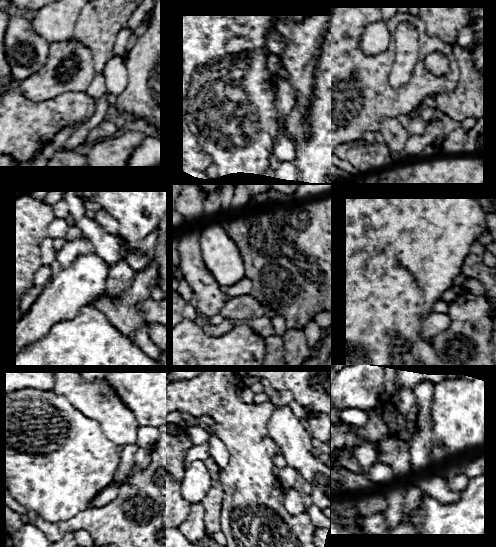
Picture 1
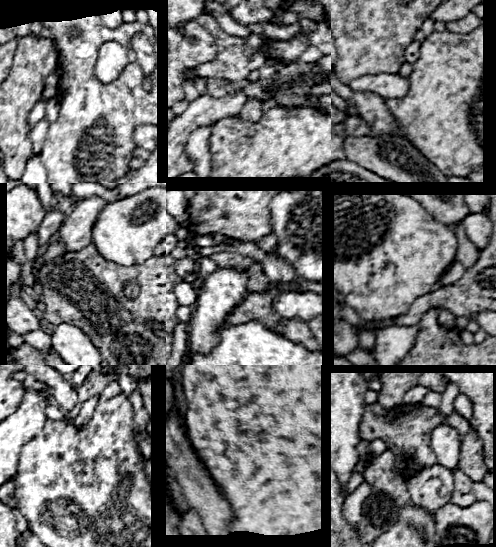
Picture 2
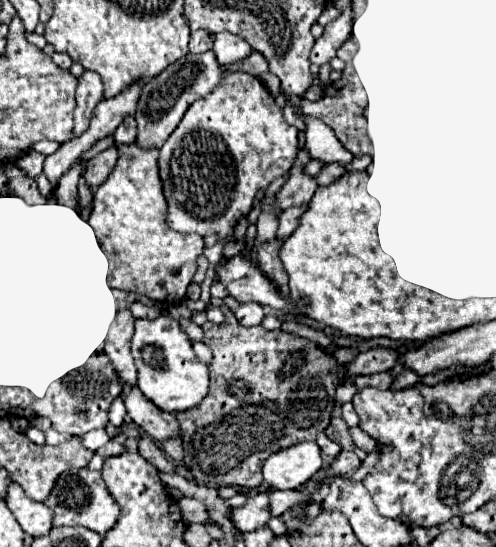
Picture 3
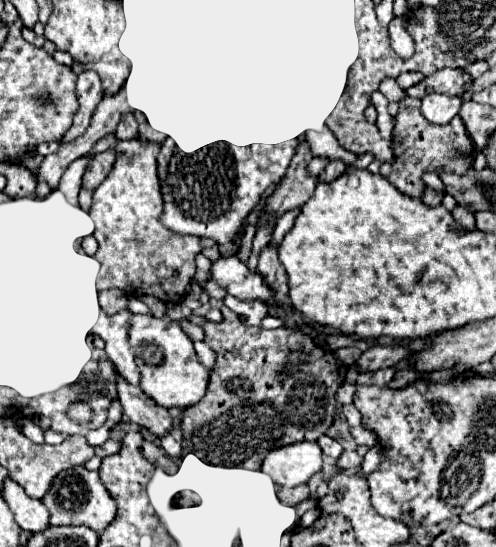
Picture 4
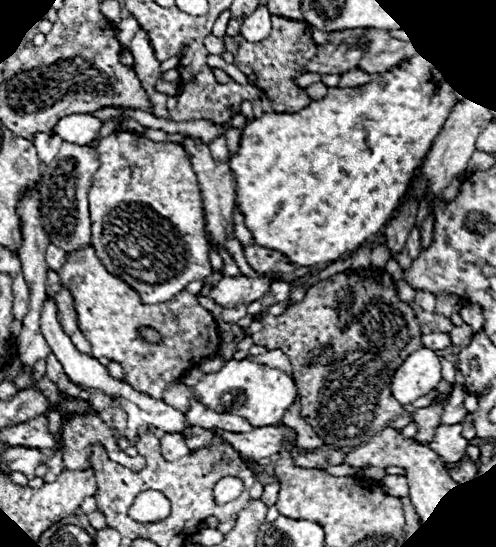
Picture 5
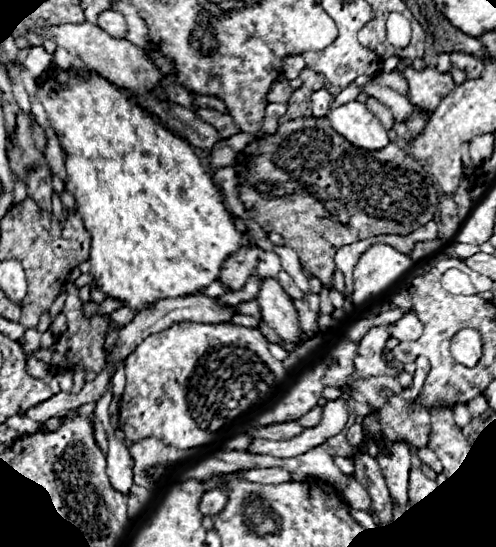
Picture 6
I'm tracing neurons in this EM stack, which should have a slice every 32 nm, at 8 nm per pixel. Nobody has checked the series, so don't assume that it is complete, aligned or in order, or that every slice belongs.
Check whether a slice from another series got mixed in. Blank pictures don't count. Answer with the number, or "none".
none

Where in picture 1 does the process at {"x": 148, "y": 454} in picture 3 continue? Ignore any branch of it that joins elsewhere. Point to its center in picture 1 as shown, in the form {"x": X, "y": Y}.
{"x": 102, "y": 131}

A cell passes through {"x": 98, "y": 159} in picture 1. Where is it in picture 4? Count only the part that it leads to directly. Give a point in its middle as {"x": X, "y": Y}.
{"x": 136, "y": 405}

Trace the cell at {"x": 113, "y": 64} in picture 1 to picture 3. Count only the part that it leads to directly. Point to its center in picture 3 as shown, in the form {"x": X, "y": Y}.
{"x": 94, "y": 440}

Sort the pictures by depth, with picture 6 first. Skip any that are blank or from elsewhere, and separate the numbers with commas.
6, 5, 4, 3, 2, 1

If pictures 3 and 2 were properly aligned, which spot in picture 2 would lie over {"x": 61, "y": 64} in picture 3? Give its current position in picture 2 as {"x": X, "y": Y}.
{"x": 410, "y": 53}

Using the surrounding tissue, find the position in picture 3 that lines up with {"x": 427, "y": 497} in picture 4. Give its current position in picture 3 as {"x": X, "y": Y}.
{"x": 427, "y": 497}

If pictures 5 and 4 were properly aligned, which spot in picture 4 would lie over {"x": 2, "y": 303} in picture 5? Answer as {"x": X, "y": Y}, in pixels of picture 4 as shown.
{"x": 57, "y": 121}

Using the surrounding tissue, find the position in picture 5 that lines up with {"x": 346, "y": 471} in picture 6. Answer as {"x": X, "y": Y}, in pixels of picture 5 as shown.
{"x": 29, "y": 379}

